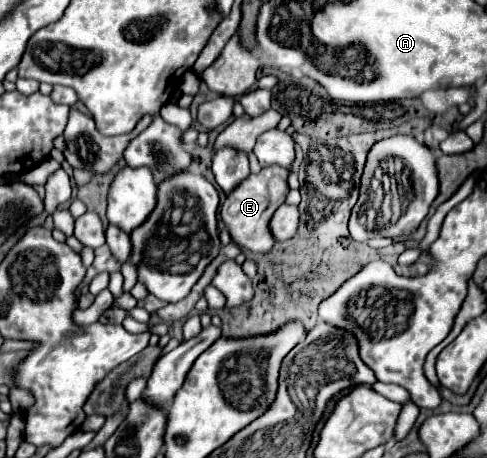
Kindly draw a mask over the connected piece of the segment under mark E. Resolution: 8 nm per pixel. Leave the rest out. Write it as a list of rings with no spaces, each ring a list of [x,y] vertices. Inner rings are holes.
[[[277,165],[263,167],[259,173],[249,175],[243,183],[237,185],[235,191],[231,191],[227,195],[225,203],[221,205],[221,219],[223,219],[223,223],[227,223],[233,243],[239,245],[241,249],[247,249],[251,253],[269,253],[273,249],[273,245],[277,243],[269,229],[269,221],[271,221],[275,209],[279,205],[283,205],[285,195],[289,191],[287,173],[289,173],[287,169],[279,169]]]

